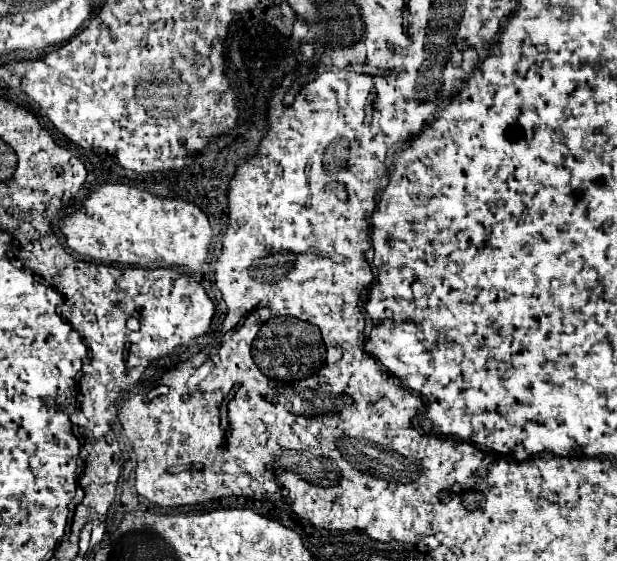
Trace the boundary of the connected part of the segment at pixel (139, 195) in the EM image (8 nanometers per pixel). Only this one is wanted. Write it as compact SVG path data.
M104 183L82 201L82 213L58 221L66 245L82 257L106 265L124 267L168 267L198 271L212 239L212 227L204 211L184 199L156 197L146 189L122 183Z

